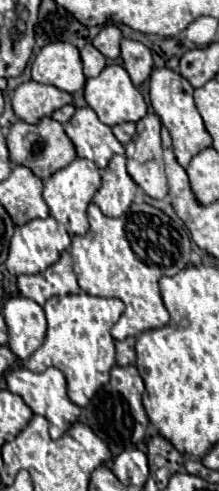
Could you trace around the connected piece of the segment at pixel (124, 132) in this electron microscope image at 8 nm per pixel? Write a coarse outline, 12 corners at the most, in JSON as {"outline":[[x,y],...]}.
{"outline":[[134,123],[114,125],[116,139],[122,145],[132,139],[136,125]]}

